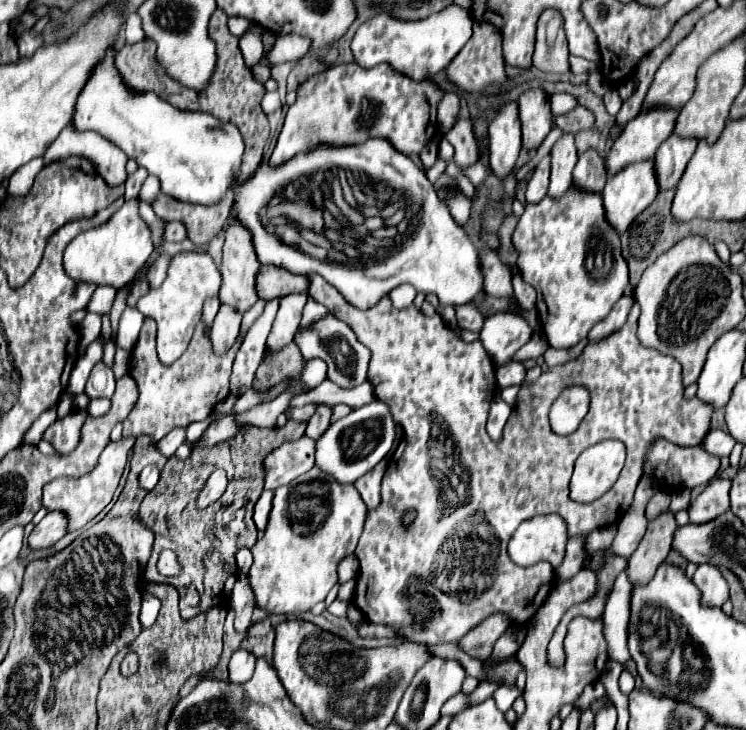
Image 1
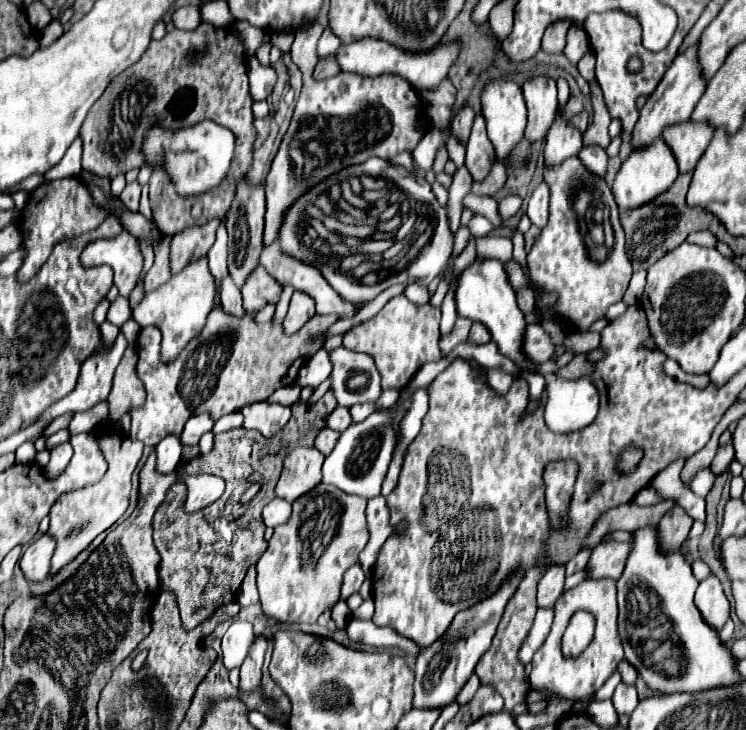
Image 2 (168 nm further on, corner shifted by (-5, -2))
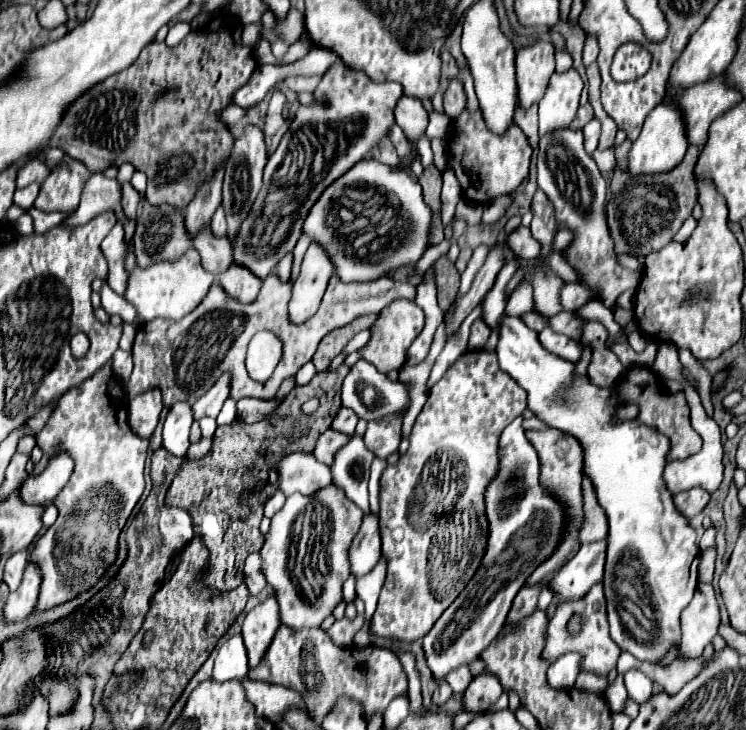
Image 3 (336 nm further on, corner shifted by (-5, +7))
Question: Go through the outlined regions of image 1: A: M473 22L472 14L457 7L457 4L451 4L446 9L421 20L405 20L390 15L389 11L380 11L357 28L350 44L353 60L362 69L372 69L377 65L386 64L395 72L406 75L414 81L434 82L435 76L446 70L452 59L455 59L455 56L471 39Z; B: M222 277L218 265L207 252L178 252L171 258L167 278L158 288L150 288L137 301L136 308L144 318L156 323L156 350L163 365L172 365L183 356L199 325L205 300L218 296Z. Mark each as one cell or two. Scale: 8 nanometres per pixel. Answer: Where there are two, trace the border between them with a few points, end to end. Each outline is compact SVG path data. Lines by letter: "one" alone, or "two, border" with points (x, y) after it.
A: one
B: one

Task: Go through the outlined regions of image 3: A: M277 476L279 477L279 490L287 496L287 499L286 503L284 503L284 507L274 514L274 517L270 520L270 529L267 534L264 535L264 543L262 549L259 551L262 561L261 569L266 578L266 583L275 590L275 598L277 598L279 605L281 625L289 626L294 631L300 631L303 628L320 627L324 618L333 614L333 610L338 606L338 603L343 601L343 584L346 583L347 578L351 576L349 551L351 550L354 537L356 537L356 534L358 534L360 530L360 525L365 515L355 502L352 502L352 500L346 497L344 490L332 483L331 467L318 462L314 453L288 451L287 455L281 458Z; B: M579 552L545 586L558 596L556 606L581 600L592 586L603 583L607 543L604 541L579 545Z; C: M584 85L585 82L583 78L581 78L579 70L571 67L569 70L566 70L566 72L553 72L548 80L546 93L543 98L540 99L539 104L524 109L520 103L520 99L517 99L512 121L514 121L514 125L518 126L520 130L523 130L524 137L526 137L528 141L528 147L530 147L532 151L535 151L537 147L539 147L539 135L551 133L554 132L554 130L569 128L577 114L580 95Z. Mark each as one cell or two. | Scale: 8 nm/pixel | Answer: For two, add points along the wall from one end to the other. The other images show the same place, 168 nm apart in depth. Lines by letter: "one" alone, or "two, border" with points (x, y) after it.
A: two, border (332, 484), (325, 485), (308, 495), (294, 492), (287, 497)
B: one
C: two, border (538, 104), (536, 113), (538, 115), (539, 134)

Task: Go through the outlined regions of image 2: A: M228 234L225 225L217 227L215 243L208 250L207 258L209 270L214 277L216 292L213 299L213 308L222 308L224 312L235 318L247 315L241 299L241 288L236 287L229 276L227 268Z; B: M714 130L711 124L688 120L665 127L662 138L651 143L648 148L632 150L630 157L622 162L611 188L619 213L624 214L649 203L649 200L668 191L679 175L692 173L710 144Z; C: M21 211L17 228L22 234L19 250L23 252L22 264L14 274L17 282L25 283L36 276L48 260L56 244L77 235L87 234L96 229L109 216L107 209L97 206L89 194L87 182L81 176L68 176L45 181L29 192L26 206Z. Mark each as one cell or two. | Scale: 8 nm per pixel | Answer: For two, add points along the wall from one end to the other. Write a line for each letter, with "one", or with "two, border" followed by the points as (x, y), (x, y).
A: two, border (228, 276), (219, 284), (221, 307)
B: two, border (662, 138), (663, 142), (672, 152), (679, 174)
C: one

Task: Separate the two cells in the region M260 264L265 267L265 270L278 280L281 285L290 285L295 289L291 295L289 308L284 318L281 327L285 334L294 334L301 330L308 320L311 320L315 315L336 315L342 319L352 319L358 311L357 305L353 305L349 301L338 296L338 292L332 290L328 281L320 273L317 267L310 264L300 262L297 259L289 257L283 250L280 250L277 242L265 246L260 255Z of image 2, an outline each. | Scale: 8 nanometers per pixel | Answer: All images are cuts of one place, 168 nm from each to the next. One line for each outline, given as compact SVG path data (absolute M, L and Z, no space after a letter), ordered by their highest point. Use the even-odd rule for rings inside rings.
M277 242L265 246L265 249L263 249L260 255L260 264L264 266L265 270L268 271L274 279L278 280L281 285L290 285L295 291L301 291L302 293L310 295L315 302L316 315L322 316L332 314L342 319L352 319L352 317L356 315L358 311L357 305L353 305L349 301L338 296L338 292L332 290L332 287L328 284L328 281L326 281L317 267L289 257L283 250L280 250Z
M294 291L291 295L289 308L281 327L285 334L294 334L301 330L308 320L316 315L315 302L310 295Z

